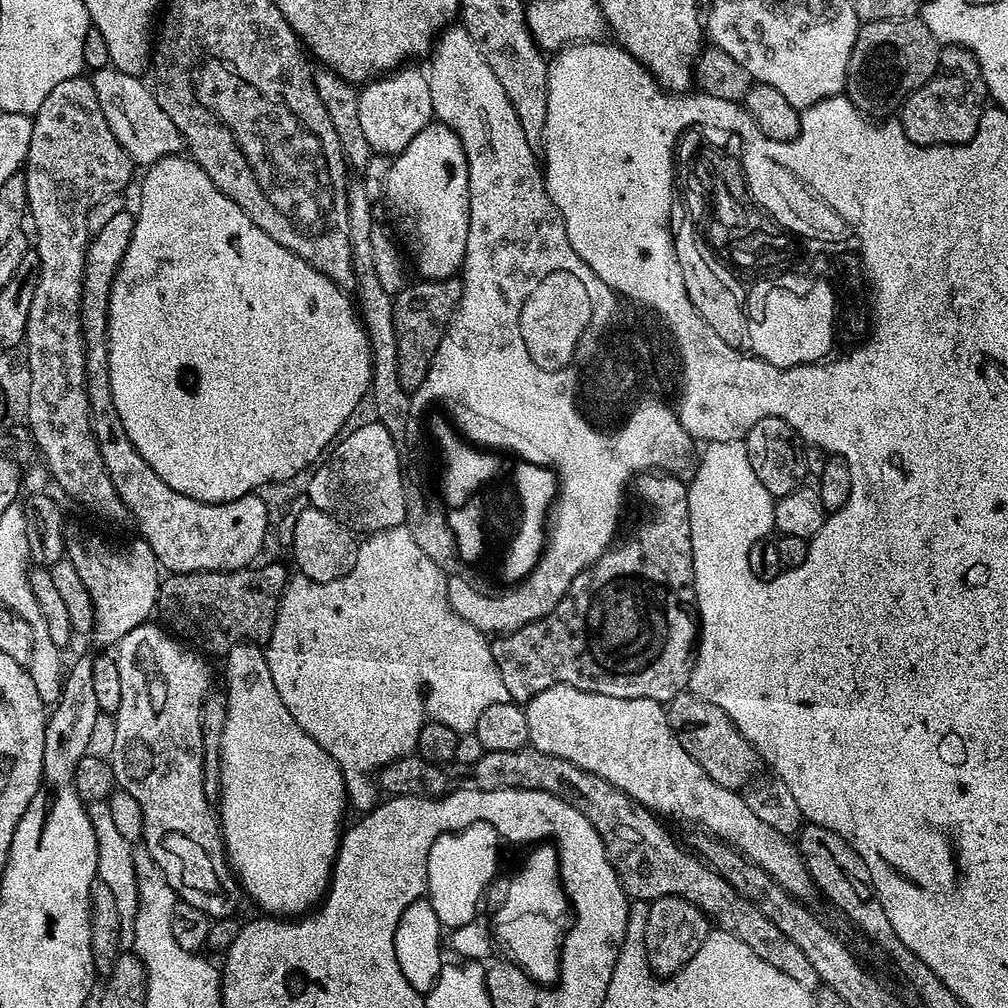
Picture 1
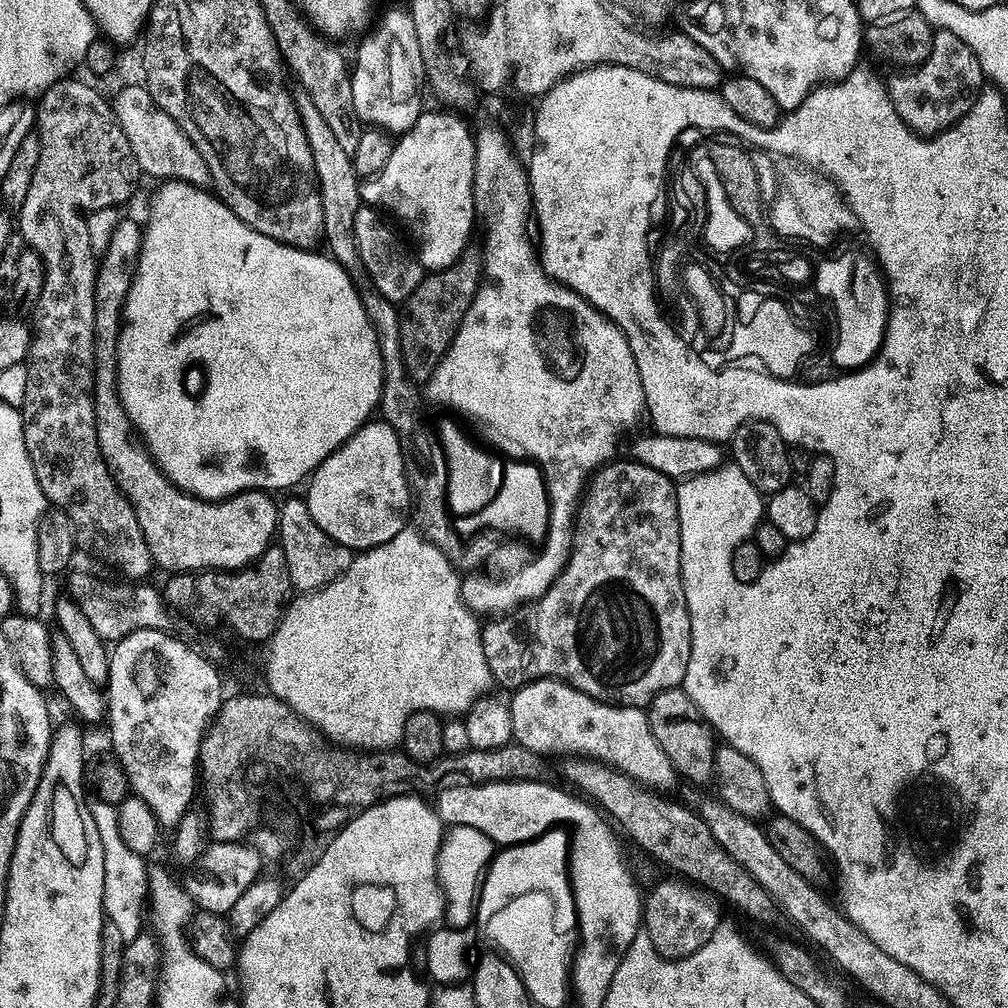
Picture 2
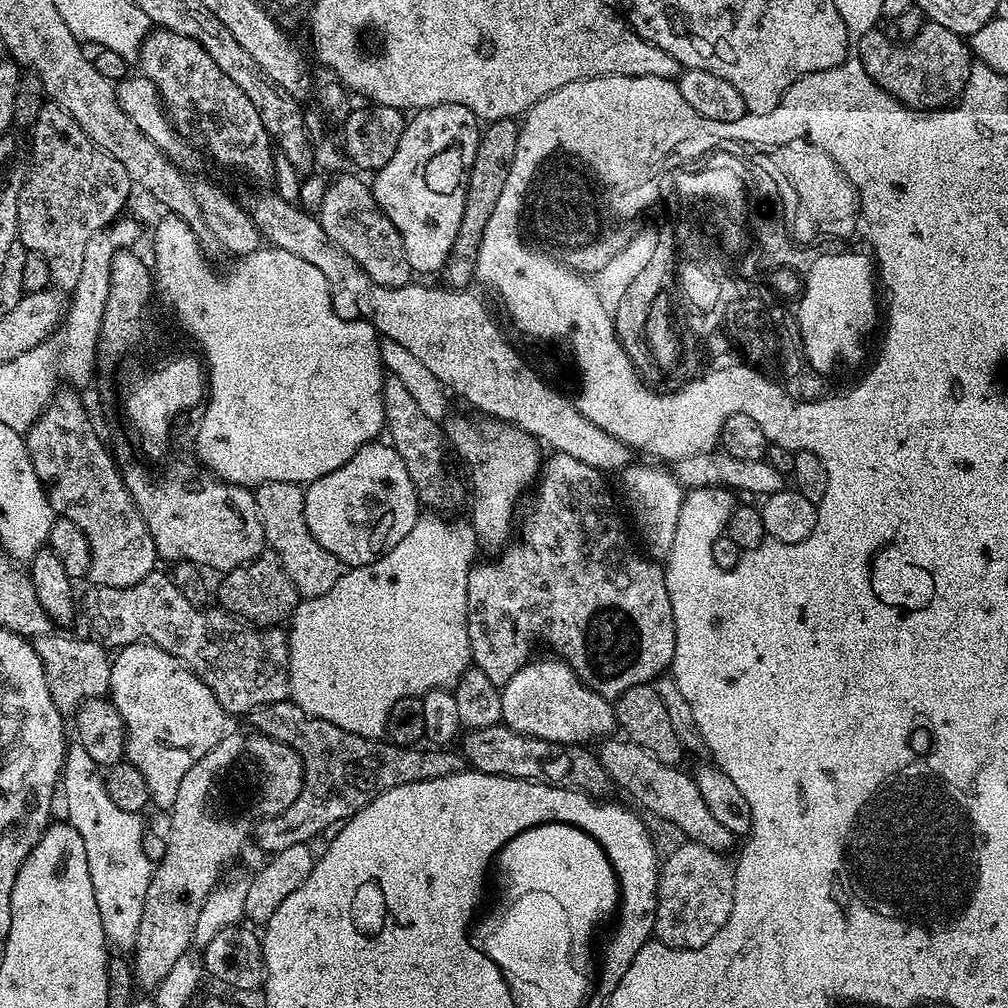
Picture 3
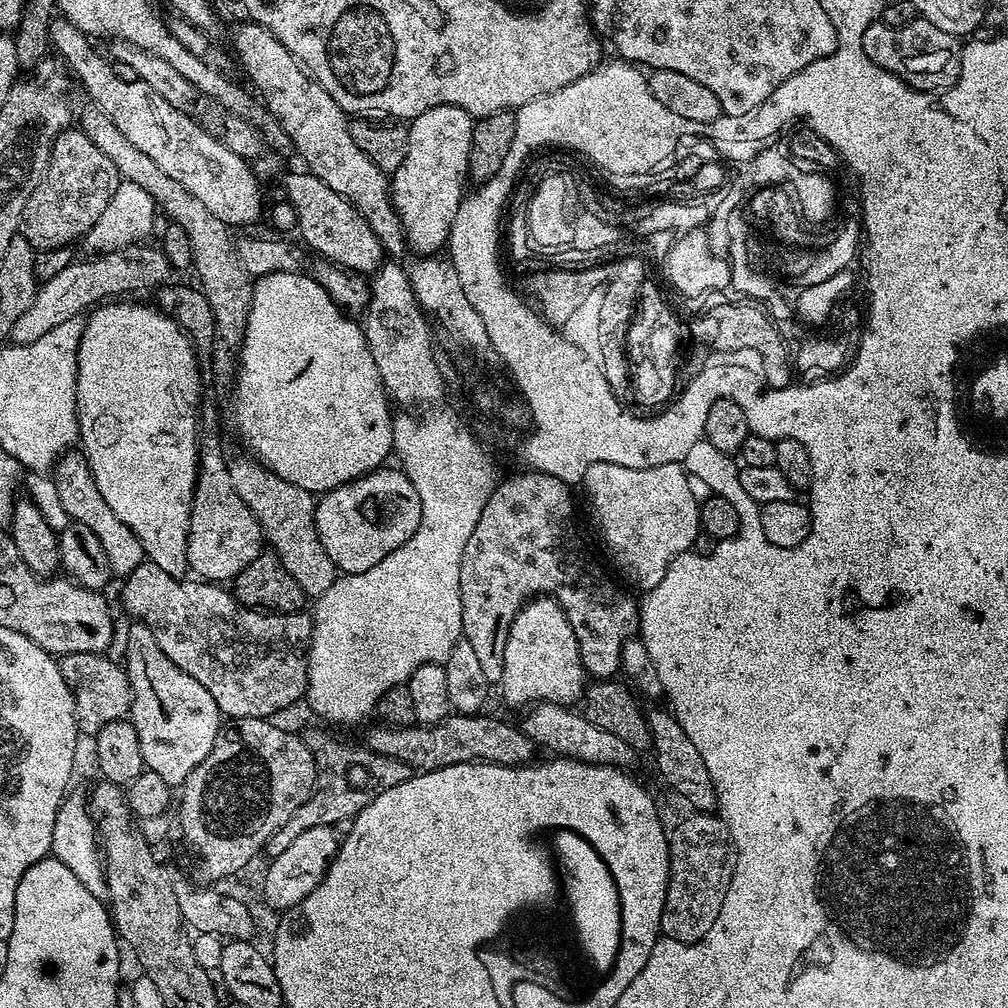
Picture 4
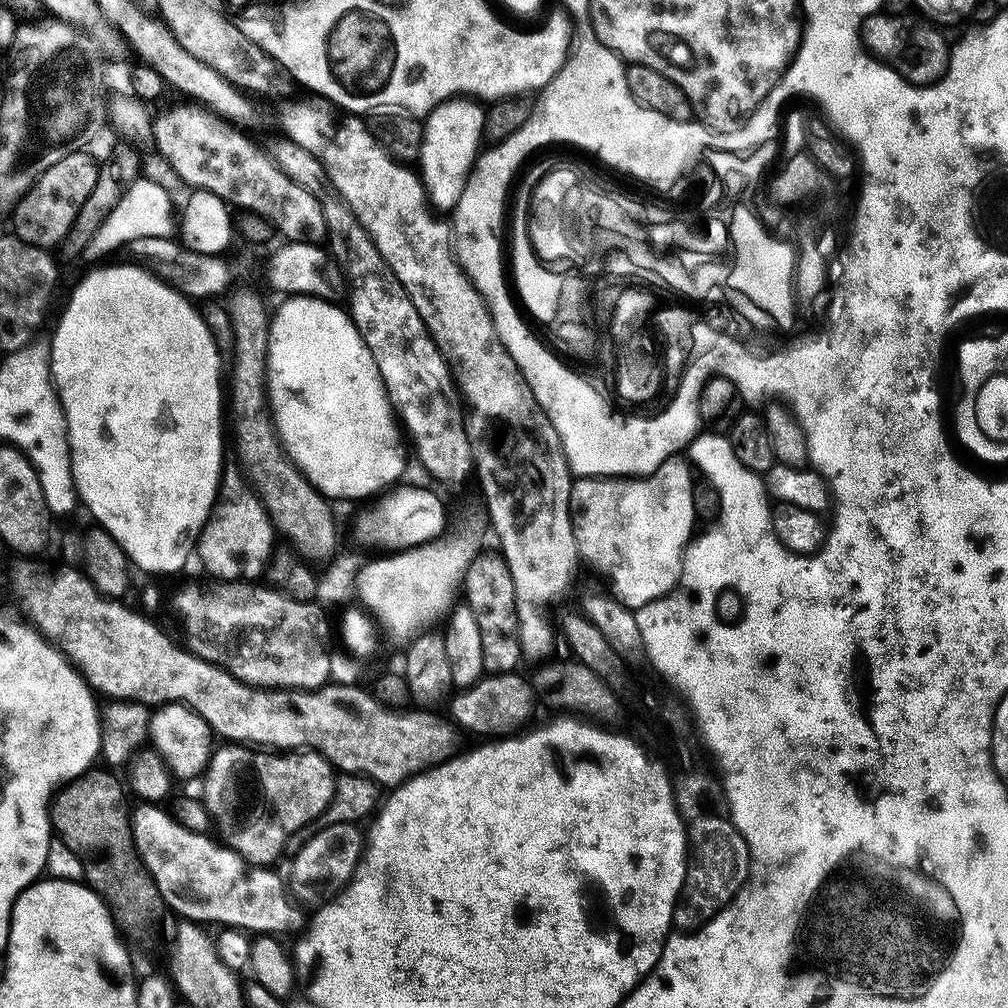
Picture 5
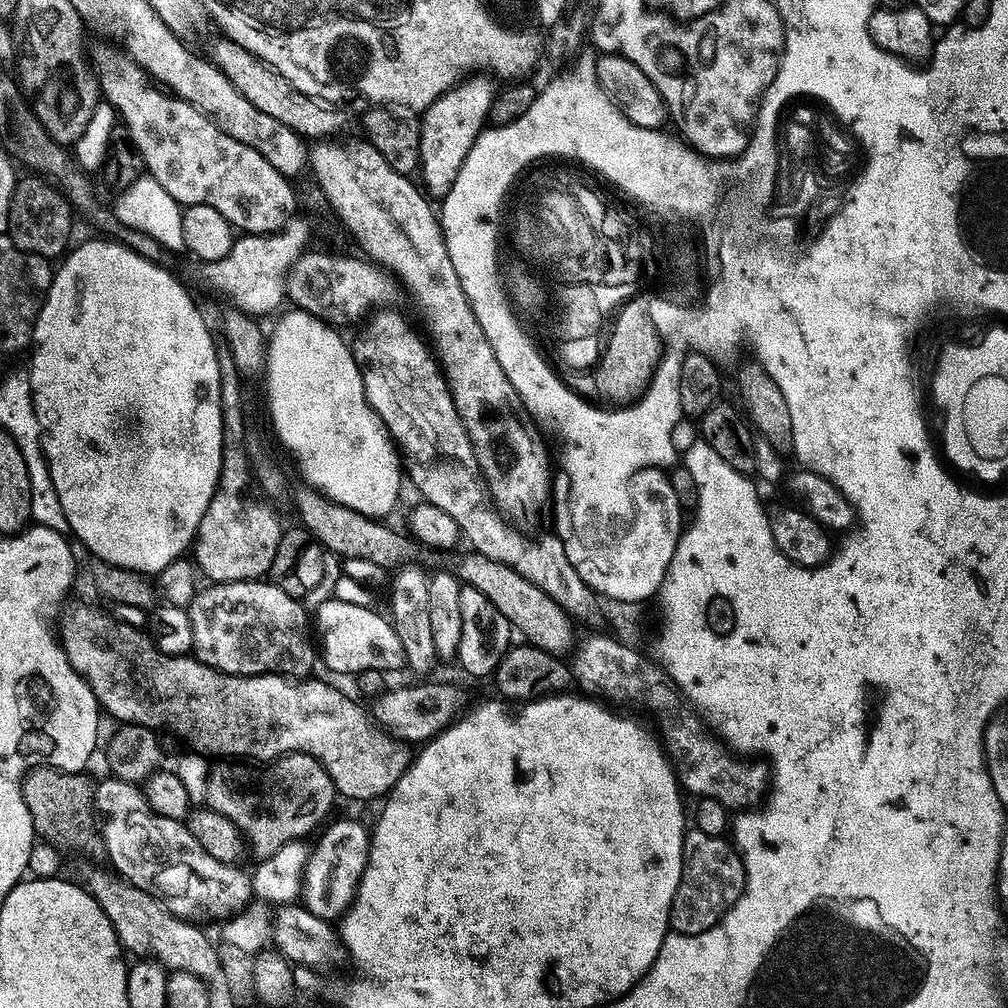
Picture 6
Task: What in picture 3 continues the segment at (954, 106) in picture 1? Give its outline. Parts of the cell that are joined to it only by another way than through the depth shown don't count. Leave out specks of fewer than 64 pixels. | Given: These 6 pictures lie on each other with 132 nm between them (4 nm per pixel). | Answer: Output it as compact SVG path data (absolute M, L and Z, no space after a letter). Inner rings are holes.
M925 22L918 34L914 34L914 38L903 42L893 40L884 30L859 33L857 40L860 41L857 44L855 41L854 52L860 57L860 64L866 70L866 74L870 74L870 78L883 92L893 96L910 110L939 110L949 107L959 100L964 93L964 87L968 85L974 57L965 37L959 36L954 30L946 30L946 26Z

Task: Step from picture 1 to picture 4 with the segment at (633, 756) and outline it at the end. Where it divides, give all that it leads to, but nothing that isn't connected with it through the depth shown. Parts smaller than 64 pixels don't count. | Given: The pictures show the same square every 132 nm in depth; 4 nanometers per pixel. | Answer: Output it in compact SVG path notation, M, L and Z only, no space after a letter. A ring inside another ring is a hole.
M536 598L525 603L510 626L504 655L504 700L508 704L531 706L537 702L572 706L585 695L586 673L580 663L580 642L576 636L516 636L516 632L568 632L572 623L559 599Z

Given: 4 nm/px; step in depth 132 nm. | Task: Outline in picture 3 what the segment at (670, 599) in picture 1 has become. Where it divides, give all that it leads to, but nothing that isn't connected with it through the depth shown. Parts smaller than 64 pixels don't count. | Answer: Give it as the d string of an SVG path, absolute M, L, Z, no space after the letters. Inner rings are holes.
M559 454L551 455L551 459L545 468L542 468L542 475L539 477L540 493L520 528L520 540L513 539L497 555L493 564L473 563L468 572L466 582L466 630L470 642L470 654L472 664L490 678L497 686L510 682L510 678L520 667L527 664L533 655L532 647L536 643L545 644L553 657L559 658L574 670L574 674L590 690L594 690L605 698L615 698L626 690L630 690L639 684L652 682L660 676L671 665L674 658L674 638L676 631L672 625L672 607L664 581L664 569L655 559L649 558L643 551L636 552L634 545L628 541L628 532L620 520L612 520L612 512L608 507L612 504L612 496L608 493L608 484L605 473L599 472L594 466L586 466L586 462L578 462L578 458L570 458Z

